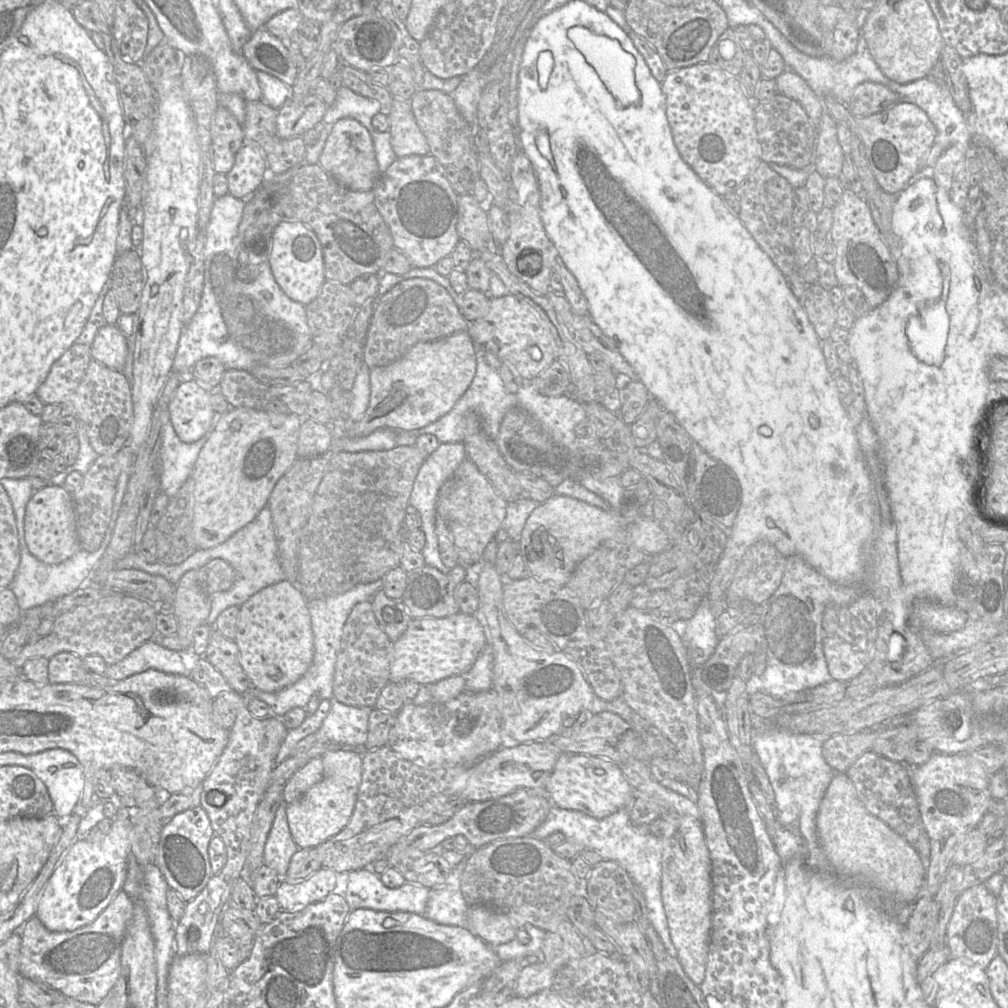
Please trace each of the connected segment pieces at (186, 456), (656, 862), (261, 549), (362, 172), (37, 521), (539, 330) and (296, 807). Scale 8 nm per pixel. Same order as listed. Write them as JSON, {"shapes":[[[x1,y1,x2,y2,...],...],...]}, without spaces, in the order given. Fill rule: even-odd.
{"shapes":[[[169,411,162,412,162,445,157,460,160,492,172,499,191,476,199,452,210,433,193,443,184,443,177,436]],[[552,804,544,822,530,835,540,840,546,840,551,834,561,832,565,840,575,842,596,851,603,860,611,860,625,868,633,882,641,889,649,919,657,932,667,952,676,956,676,949,671,940,667,916,665,913,662,891,662,841,652,835,648,826,633,826,630,822,629,808,619,811,602,819,593,818,583,812,559,808]],[[267,505,253,521,234,533,228,540,210,549,198,549,180,564,166,565,159,561,148,563,140,551,132,550,115,564,114,570,142,570,152,575,162,576,177,586,186,572,198,570,217,558,227,561,234,568,236,571,236,581,229,590,210,595,211,612,206,623,213,627,217,617,228,607,240,607,261,589,286,579,279,562,278,545,273,528,272,515]],[[341,118,333,124,318,164,352,191,373,190,380,175,371,136,361,123,352,118]],[[54,485,34,491,26,507,24,532,28,549,39,561,56,565,72,557,81,549,72,494]],[[512,294,490,297,485,316,469,323,468,333,473,342,495,354,502,362,511,363,524,380,535,379,557,359,556,343,547,323,533,306],[531,346,540,348,541,359,532,359,529,354]],[[330,750,321,758,323,779,286,806,289,830,298,848,317,847,338,834,348,824,357,800,361,784,362,751]]]}

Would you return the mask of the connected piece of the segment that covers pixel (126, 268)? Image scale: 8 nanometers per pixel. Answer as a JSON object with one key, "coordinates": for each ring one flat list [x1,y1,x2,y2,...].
{"coordinates":[[139,248,117,254,110,271,111,289,122,314,137,314,146,282]]}

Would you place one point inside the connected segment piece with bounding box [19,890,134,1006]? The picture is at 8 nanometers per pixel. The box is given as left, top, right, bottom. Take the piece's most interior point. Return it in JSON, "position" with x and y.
{"position":[84,965]}

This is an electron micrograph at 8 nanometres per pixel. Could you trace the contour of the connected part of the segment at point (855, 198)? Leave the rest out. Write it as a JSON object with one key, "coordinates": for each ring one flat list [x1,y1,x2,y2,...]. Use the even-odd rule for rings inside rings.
{"coordinates":[[844,191,840,201,833,207,833,225,829,235,836,247,836,259,832,264,838,285,860,289,872,310,881,306,895,290,900,274,862,195]]}

